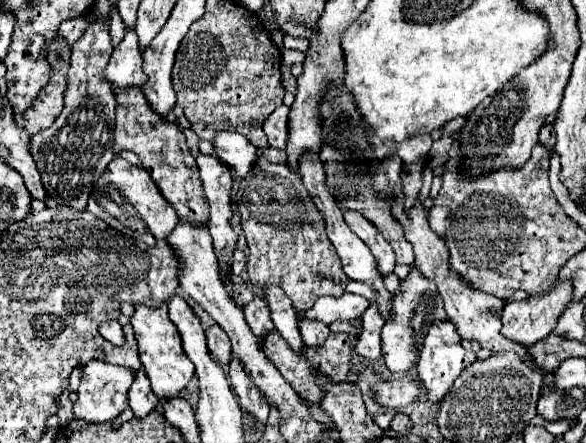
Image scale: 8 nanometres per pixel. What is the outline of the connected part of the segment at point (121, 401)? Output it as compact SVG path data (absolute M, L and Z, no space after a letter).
M90 361L82 369L82 381L78 389L78 401L74 403L74 417L88 423L114 421L128 407L128 389L134 383L134 371L112 365L106 361Z

